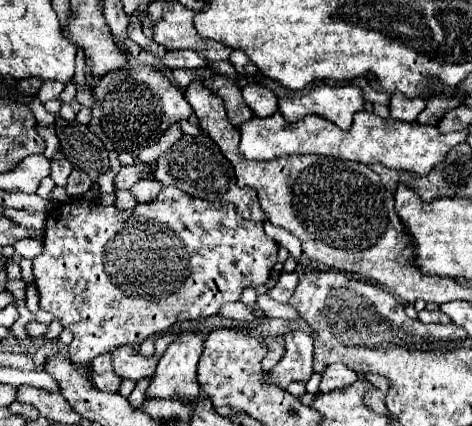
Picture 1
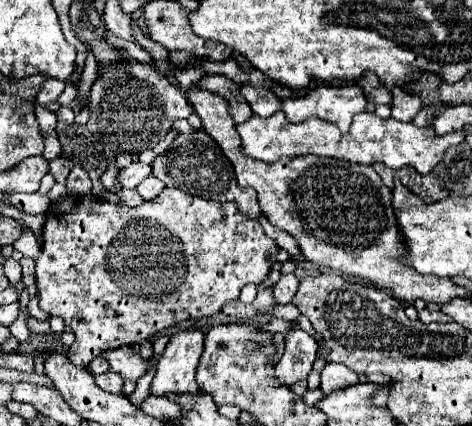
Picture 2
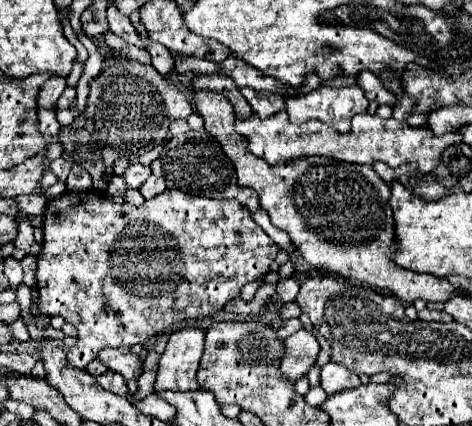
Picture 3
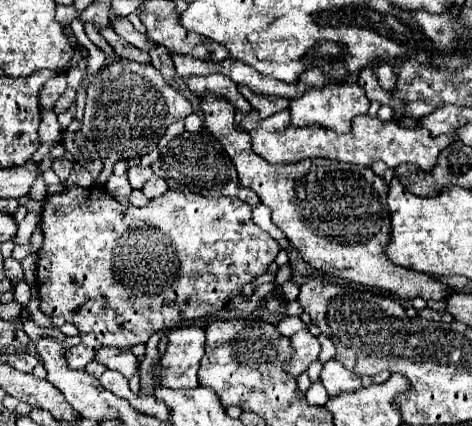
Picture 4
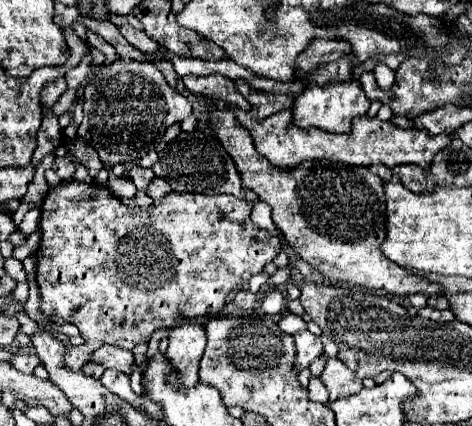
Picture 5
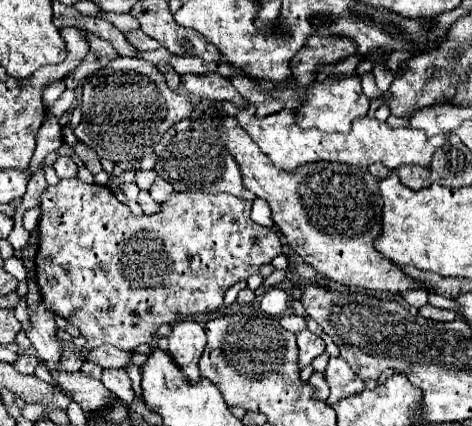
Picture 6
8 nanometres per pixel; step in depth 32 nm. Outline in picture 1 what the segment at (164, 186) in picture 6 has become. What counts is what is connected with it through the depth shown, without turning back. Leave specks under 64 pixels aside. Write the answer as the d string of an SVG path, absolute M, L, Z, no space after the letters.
M156 178L140 180L140 182L132 188L132 192L134 192L136 198L138 198L138 202L152 202L152 200L160 194L160 190L162 190L162 184L160 184L160 180L156 180Z

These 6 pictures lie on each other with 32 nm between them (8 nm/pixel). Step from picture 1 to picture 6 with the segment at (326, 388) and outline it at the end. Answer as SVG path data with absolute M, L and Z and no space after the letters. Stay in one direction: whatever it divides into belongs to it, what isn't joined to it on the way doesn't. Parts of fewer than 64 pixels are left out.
M330 358L324 376L330 384L330 396L326 400L326 404L336 404L336 400L342 400L350 394L358 394L364 390L364 382L352 372L352 368L348 364L344 364L344 360L338 358Z

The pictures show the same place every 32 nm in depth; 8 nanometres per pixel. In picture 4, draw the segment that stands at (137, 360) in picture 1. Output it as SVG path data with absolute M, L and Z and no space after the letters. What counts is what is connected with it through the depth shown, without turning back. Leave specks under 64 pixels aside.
M100 348L100 352L96 352L94 360L104 364L106 368L122 372L126 378L130 378L132 374L138 372L136 356L124 348Z

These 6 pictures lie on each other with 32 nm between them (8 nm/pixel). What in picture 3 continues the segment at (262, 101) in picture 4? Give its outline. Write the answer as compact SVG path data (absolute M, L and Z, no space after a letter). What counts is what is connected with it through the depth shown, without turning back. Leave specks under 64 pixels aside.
M240 88L242 96L248 100L248 104L252 106L252 110L260 116L260 118L268 118L280 110L286 108L286 100L282 96L274 96L274 94L262 94L262 92L254 92L250 88Z

